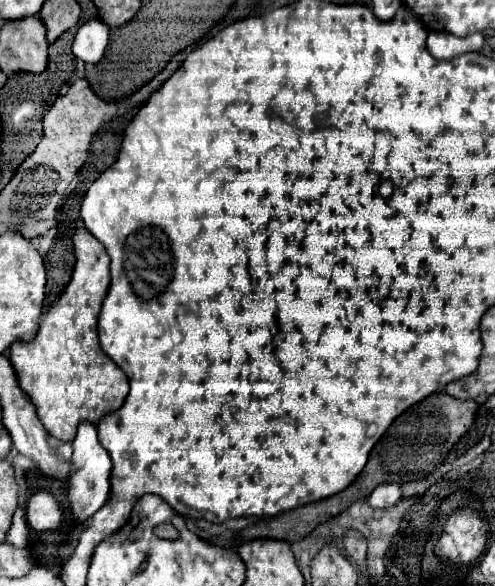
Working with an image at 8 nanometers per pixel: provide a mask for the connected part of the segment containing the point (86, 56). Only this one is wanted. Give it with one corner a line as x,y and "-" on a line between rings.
100,19
86,21
72,43
72,53
84,63
98,63
104,55
104,33
110,33
110,27

